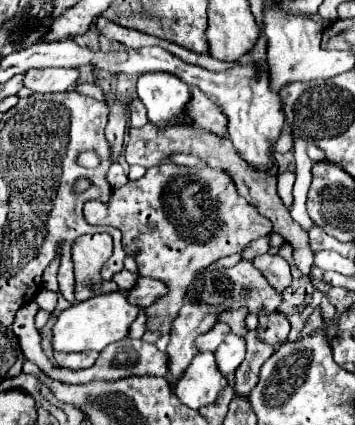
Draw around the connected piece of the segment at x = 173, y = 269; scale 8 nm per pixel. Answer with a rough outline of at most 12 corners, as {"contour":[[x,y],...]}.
{"contour":[[174,162],[88,200],[138,274],[168,294],[142,340],[170,334],[198,270],[272,222],[224,170]]}

